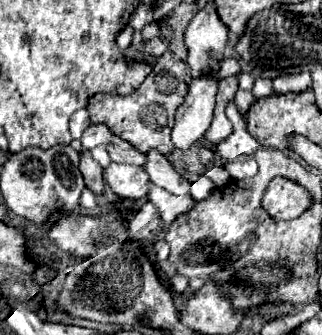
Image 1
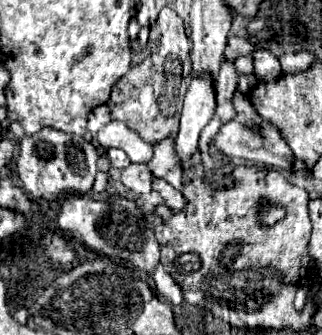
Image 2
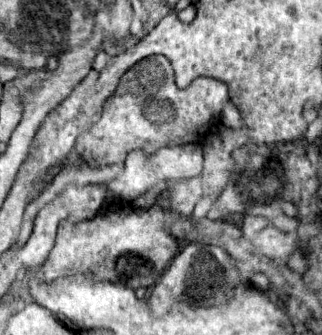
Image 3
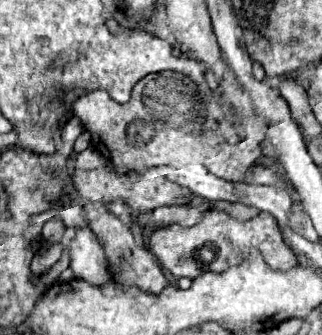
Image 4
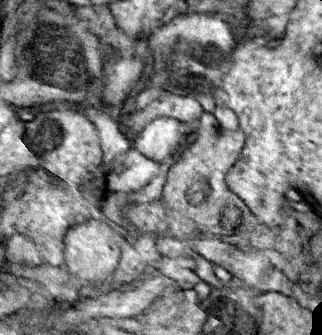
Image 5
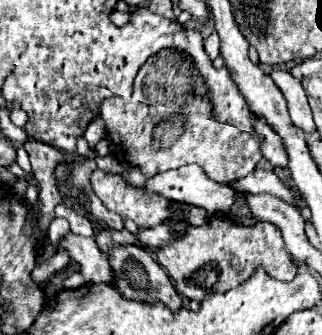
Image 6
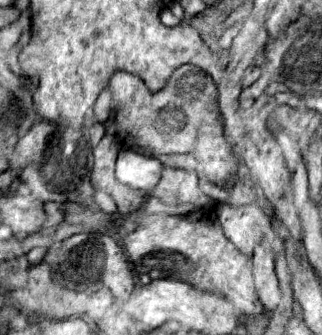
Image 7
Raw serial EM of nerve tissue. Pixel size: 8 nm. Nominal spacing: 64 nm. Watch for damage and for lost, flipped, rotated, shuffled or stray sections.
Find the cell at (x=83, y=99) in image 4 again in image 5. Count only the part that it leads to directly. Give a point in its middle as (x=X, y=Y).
(x=195, y=185)

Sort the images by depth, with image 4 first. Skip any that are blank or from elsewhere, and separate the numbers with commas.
4, 6, 3, 7, 5, 1, 2

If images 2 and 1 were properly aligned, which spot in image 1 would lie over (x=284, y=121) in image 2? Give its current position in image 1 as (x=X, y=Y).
(x=273, y=130)

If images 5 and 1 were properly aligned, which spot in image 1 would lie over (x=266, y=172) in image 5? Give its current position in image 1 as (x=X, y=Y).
(x=110, y=63)

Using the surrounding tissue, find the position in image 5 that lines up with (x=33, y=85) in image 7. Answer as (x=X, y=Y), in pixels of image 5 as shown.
(x=272, y=40)

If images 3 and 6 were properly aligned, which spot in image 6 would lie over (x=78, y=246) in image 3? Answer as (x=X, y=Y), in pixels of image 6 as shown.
(x=260, y=251)

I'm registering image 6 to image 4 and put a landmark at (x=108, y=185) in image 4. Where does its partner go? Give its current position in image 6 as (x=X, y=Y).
(x=124, y=195)

